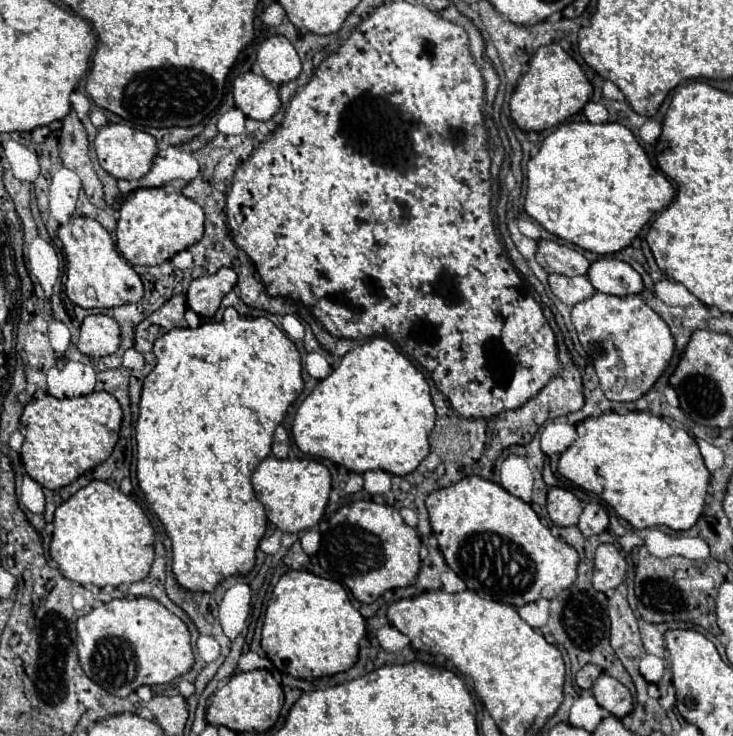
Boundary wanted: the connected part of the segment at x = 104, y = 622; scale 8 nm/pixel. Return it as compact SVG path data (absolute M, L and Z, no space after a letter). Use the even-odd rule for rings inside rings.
M152 598L110 600L78 618L78 656L82 670L106 692L128 696L142 684L168 684L190 672L194 654L186 624Z

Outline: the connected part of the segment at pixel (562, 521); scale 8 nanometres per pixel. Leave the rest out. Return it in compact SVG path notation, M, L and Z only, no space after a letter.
M550 488L546 508L556 526L576 526L582 514L582 502L564 488Z

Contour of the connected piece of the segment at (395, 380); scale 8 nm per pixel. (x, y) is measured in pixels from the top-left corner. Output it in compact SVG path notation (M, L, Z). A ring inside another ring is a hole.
M372 338L362 346L350 350L340 366L330 372L298 406L292 424L292 436L296 446L318 460L330 460L346 466L352 472L386 470L396 476L406 476L430 454L428 436L434 428L436 412L430 400L430 388L424 374L394 348L386 338Z

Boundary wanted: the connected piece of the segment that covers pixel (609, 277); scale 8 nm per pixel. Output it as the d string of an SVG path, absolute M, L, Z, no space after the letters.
M616 258L594 260L588 268L586 278L598 292L614 296L640 294L644 288L640 274L630 264Z

